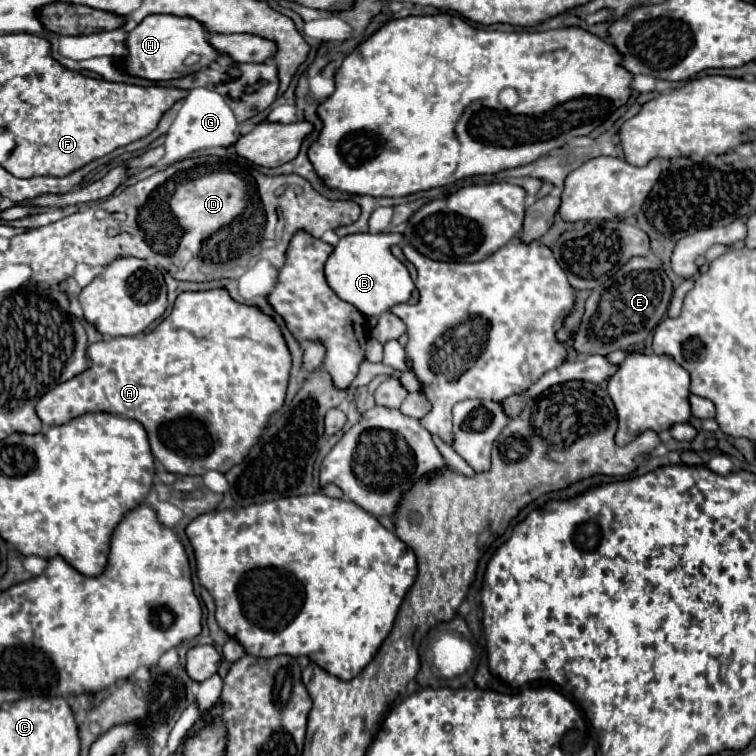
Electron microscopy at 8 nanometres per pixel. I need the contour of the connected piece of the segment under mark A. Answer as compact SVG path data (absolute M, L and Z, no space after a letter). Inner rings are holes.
M212 288L212 290L200 290L200 292L182 292L176 298L170 316L166 316L152 332L138 334L138 336L118 336L118 338L112 338L112 340L101 340L101 342L92 343L88 347L87 356L88 370L84 370L82 374L74 376L72 380L68 380L64 384L58 384L56 388L52 388L50 392L46 392L40 398L40 402L36 406L36 412L38 412L40 420L44 422L44 426L66 424L72 418L82 416L84 412L110 412L110 414L120 414L124 418L132 418L132 420L140 422L144 426L144 430L148 432L148 440L150 440L150 448L154 452L154 458L160 460L162 466L168 472L190 474L190 476L202 476L210 470L228 472L232 466L240 464L248 456L252 446L262 436L262 432L268 424L268 418L284 406L288 378L290 378L290 366L292 366L292 358L290 358L288 346L286 346L286 340L284 340L276 320L268 314L262 314L258 306L246 306L246 304L234 302L226 288Z

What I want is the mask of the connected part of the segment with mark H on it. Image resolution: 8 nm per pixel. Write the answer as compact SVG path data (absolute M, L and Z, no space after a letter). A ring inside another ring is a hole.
M154 14L146 16L146 20L138 24L138 28L128 32L126 54L120 60L122 64L126 64L126 72L130 72L132 76L162 82L198 72L212 64L218 56L220 54L208 44L208 32L200 22L170 14Z

